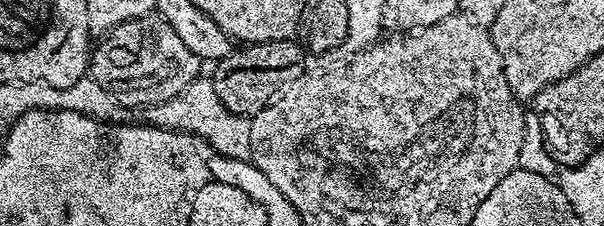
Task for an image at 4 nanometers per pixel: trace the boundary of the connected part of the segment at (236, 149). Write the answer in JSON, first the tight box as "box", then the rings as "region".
{"box":[145,78,252,162],"region":[[[197,78],[180,94],[166,100],[164,103],[155,103],[146,110],[145,122],[149,126],[166,128],[168,130],[182,131],[185,134],[193,134],[207,141],[209,146],[222,155],[237,156],[238,160],[249,162],[252,158],[250,149],[250,125],[249,116],[230,113],[213,89],[209,80]]]}

